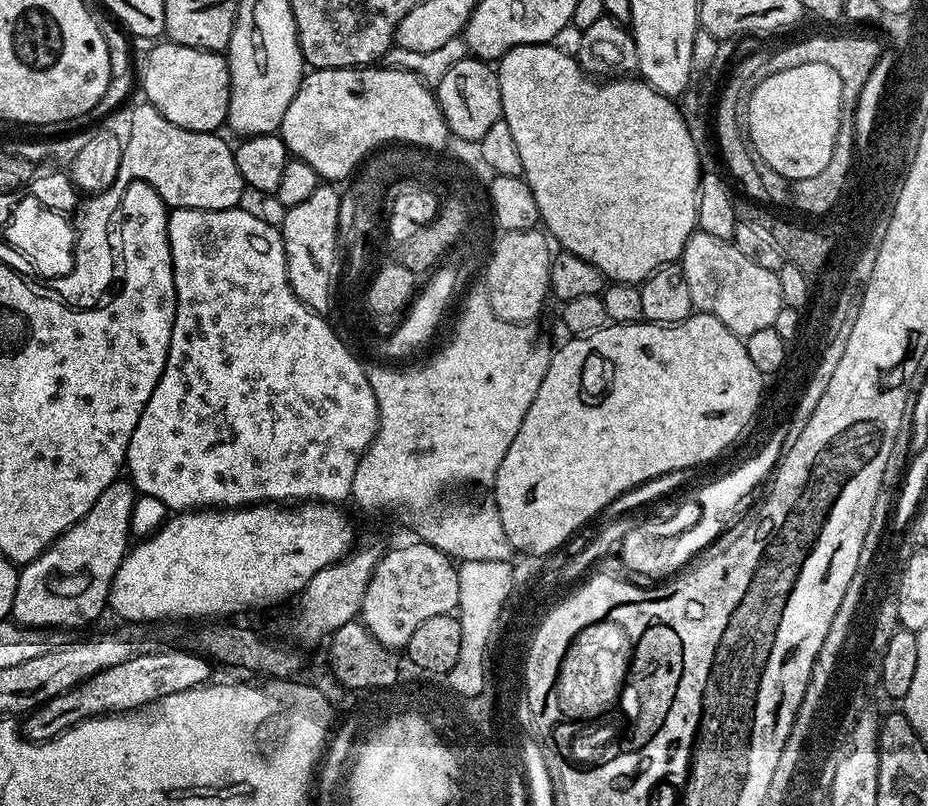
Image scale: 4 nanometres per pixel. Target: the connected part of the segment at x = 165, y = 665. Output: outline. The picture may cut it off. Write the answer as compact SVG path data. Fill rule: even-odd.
M180 646L166 652L156 651L149 650L142 656L135 656L126 662L118 662L118 666L110 666L108 670L102 670L98 674L94 674L77 688L58 694L52 700L49 700L47 704L41 704L40 707L32 709L23 717L24 724L22 720L24 739L37 742L52 740L56 736L61 736L67 728L73 728L75 724L81 724L83 720L91 720L93 716L140 710L145 706L155 704L157 700L166 698L170 694L182 694L191 688L202 688L213 679L214 665L212 661L207 660L205 656L200 656L197 652L190 652Z

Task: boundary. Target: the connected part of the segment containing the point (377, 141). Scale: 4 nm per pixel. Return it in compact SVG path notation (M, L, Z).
M387 66L359 68L318 68L309 71L294 94L294 102L286 106L286 118L280 123L279 136L295 159L306 162L320 175L321 181L347 181L369 155L385 145L403 142L421 150L440 150L450 140L448 124L436 101L435 91L413 72Z

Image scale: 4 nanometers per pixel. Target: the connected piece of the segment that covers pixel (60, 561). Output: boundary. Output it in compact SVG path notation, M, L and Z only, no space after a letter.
M118 478L109 488L102 490L102 498L90 506L87 514L74 526L70 526L37 559L31 560L19 569L18 590L14 594L14 606L11 619L25 628L41 630L69 630L84 628L92 624L104 608L109 607L112 595L112 579L116 576L120 563L130 551L130 533L132 530L132 511L136 505L138 493L127 479Z

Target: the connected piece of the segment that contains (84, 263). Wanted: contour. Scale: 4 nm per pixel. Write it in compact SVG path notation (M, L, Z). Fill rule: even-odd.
M109 186L106 190L91 195L90 210L84 216L84 228L90 232L94 230L94 240L82 240L80 251L75 253L74 265L66 276L51 279L51 291L67 306L72 308L90 309L97 307L103 300L102 296L111 286L114 278L114 266L116 267L116 254L108 236L108 226L115 219L121 204L122 194Z

